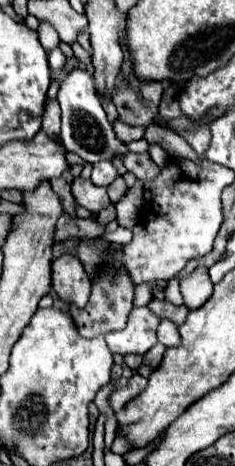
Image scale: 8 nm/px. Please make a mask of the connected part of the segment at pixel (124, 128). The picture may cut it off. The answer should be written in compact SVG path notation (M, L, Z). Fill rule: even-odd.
M116 121L114 123L114 131L116 135L124 141L124 143L132 143L132 141L138 141L138 139L144 139L144 131L146 127L134 127L134 125L126 125L124 121Z

